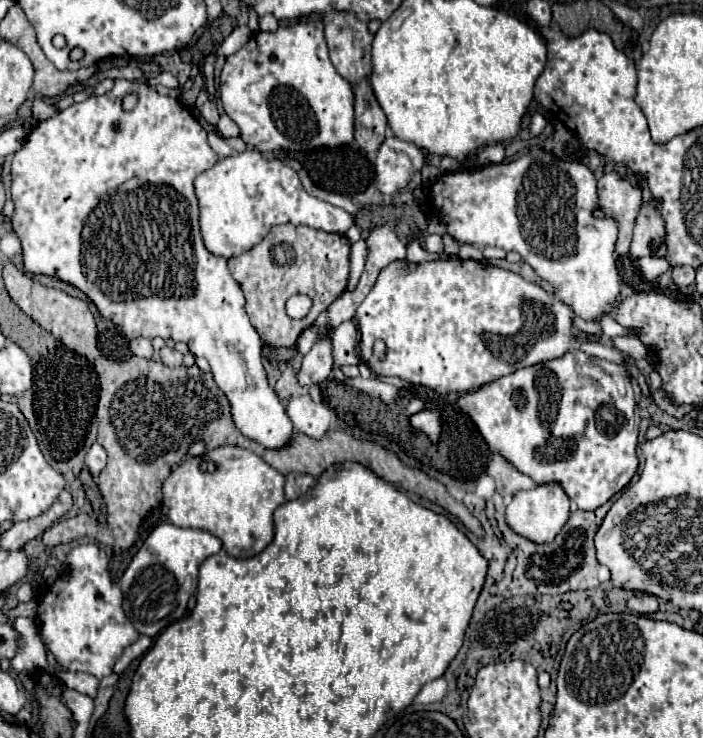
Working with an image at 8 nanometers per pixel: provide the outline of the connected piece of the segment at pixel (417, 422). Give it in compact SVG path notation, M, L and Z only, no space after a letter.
M422 410L410 418L412 428L422 430L432 442L440 438L440 412L438 410Z

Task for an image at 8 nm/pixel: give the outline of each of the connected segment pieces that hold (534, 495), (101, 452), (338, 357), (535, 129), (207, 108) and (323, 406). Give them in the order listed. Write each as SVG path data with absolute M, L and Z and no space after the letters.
M558 482L540 484L532 490L516 492L512 502L506 506L506 522L510 524L510 528L516 534L520 534L532 542L538 542L538 544L554 540L554 536L568 522L568 514L570 514L570 498L566 496L566 492L562 492L562 486Z
M94 442L92 448L88 450L85 456L85 466L92 472L94 478L98 478L100 470L106 466L106 450L98 442Z
M354 320L342 322L334 336L332 336L332 346L334 346L334 366L342 364L360 364L360 354L358 354L358 342L360 342L360 332L358 324Z
M534 113L529 125L530 134L535 137L540 135L547 126L547 120L539 113Z
M206 102L206 104L202 106L200 114L202 114L204 120L206 120L208 124L212 124L212 126L218 122L218 110L216 110L216 104L214 104L214 102Z
M288 396L284 406L288 418L294 424L294 430L304 432L316 440L324 436L336 416L326 402L314 402L310 396Z

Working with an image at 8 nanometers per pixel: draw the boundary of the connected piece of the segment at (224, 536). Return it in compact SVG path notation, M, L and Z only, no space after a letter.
M222 446L182 462L168 476L162 492L162 512L172 524L206 530L222 540L222 548L230 556L250 558L272 542L272 514L284 502L284 474L246 448Z

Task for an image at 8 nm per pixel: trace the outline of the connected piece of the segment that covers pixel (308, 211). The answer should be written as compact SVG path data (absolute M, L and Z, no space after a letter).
M254 148L220 158L210 170L196 176L194 186L204 244L212 254L224 258L232 258L254 248L276 224L304 224L336 234L344 234L350 226L354 226L354 218L346 210L312 198L302 188L298 172L284 160L266 160Z

